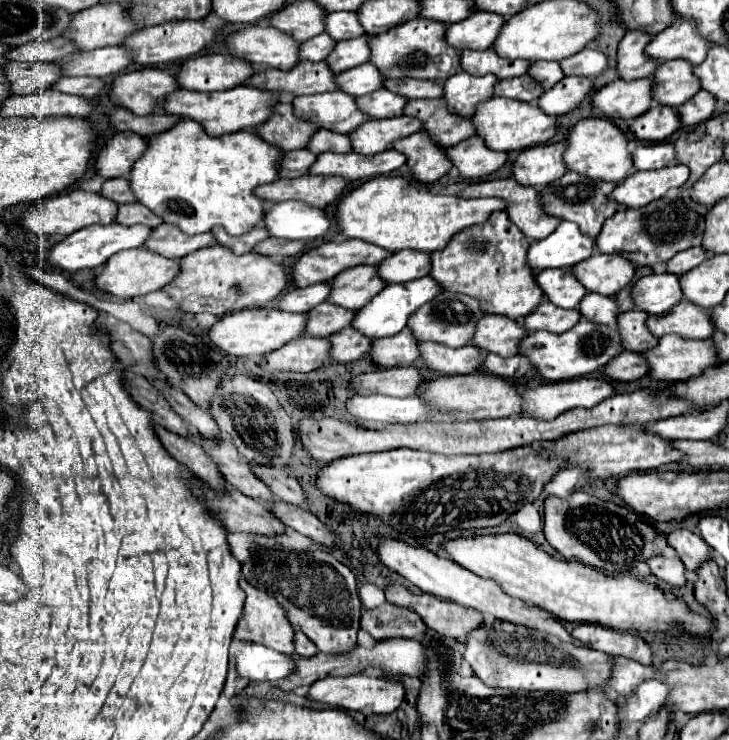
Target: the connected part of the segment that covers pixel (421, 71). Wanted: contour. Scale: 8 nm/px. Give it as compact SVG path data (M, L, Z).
M416 19L404 25L396 25L396 29L390 29L388 33L372 35L370 61L380 69L380 73L384 73L390 79L414 77L444 83L460 69L460 51L448 45L446 31L448 27L444 27L444 23L432 19Z

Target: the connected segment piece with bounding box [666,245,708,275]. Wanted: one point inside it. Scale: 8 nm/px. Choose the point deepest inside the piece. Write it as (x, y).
(683, 262)

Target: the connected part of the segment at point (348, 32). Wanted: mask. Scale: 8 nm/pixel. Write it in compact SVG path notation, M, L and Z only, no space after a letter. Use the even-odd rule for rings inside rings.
M328 13L326 17L326 31L336 41L342 39L354 39L364 35L364 27L358 21L356 13Z

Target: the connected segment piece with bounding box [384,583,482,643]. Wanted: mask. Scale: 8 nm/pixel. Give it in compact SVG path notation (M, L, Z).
M394 583L386 587L386 601L398 607L412 609L430 629L436 633L444 633L448 637L458 639L460 643L466 641L466 635L482 623L482 615L474 609L464 609L452 601L426 595L426 593L410 593L404 585Z

